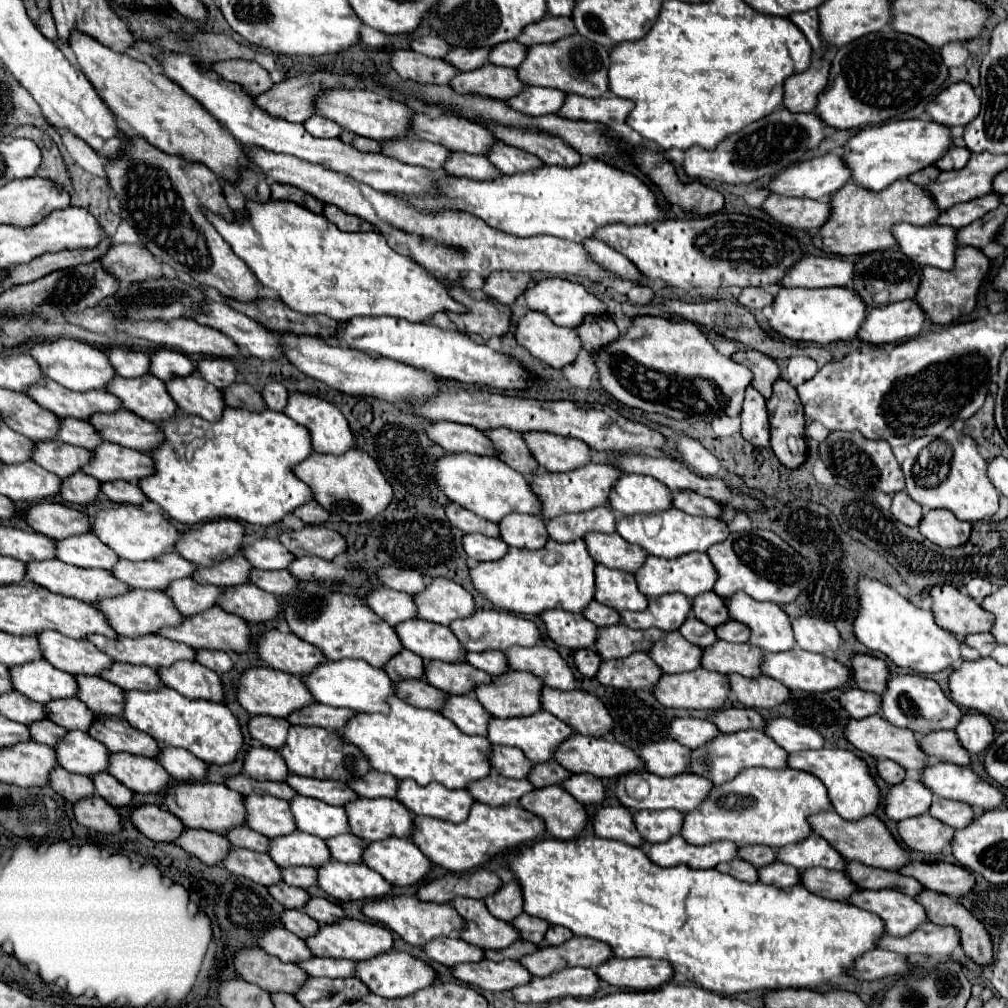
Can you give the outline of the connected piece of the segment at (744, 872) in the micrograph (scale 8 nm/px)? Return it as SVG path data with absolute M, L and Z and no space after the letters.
M739 857L733 859L731 863L721 863L715 869L721 871L721 873L727 873L731 877L739 877L741 881L747 881L747 883L755 883L757 881L757 869L751 867L751 863L739 859Z

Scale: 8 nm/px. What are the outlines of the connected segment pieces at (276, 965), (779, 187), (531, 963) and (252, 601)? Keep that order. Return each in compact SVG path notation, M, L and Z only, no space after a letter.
M257 947L237 951L233 957L233 967L241 979L255 983L269 993L295 993L307 979L307 973L297 965L283 963Z
M837 153L813 157L781 171L767 183L767 191L787 197L821 199L833 195L849 181L849 169Z
M573 937L567 943L561 945L543 945L535 953L525 955L519 959L527 971L535 977L551 975L553 971L559 971L563 967L589 967L597 969L605 959L611 957L611 949L595 939L589 937Z
M249 583L239 587L225 587L223 599L219 599L219 607L227 613L243 617L245 621L261 623L277 617L279 601L275 595Z

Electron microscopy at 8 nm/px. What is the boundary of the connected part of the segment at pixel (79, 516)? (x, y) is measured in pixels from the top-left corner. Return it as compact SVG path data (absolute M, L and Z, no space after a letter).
M39 501L25 511L25 523L51 539L65 539L89 531L89 517L63 503Z

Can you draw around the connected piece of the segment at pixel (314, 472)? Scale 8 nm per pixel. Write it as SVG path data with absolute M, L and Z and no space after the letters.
M351 449L343 455L319 455L311 453L305 461L293 467L295 475L309 485L313 499L331 515L345 523L365 523L379 515L391 503L391 485L385 481L375 459L359 449Z

